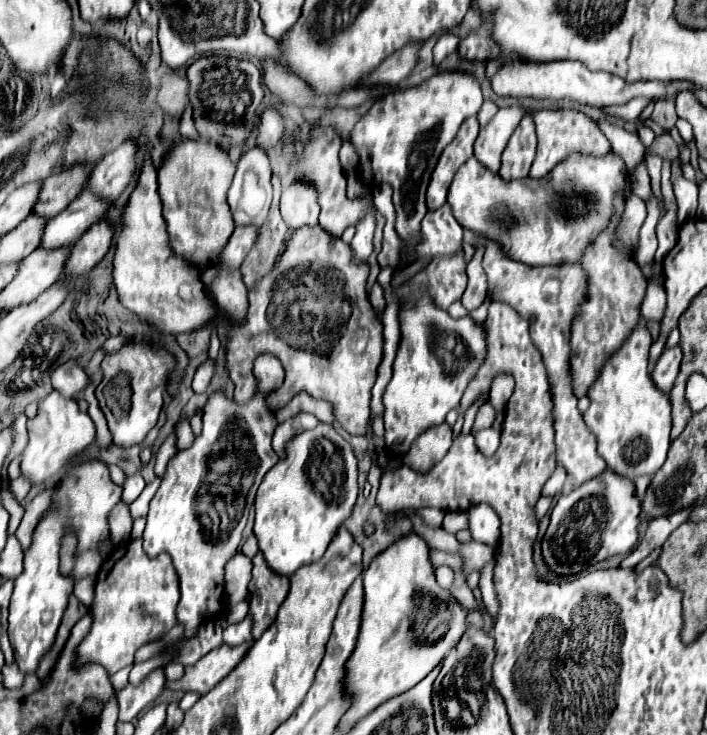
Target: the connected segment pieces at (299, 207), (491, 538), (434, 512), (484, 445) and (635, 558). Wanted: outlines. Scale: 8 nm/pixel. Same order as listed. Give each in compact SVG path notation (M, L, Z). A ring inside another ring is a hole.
M292 183L288 189L282 191L280 213L288 229L318 225L318 203L314 189L306 183Z
M474 505L468 513L472 539L494 547L498 541L498 515L494 515L494 509L490 505Z
M424 507L417 510L418 515L423 521L432 527L440 527L442 519L444 519L444 511L442 509Z
M480 429L474 433L474 439L476 439L476 447L480 449L480 453L490 457L498 449L500 431L498 429Z
M690 507L670 513L670 515L662 515L650 521L646 535L642 537L642 541L634 547L634 551L622 561L622 567L636 567L642 559L646 559L656 547L664 545L664 541L670 537L670 533L680 527L682 523L686 523L686 519L690 517Z

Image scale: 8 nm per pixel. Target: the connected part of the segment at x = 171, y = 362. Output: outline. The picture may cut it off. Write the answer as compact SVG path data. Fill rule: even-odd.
M128 343L120 351L108 353L104 357L104 361L102 361L104 381L96 389L96 397L100 401L102 413L106 415L108 429L110 429L112 441L116 445L120 445L124 449L128 449L132 445L140 445L144 441L144 437L150 433L150 429L156 425L158 415L160 415L160 409L162 409L162 401L164 401L162 395L164 395L164 389L166 389L166 383L168 383L168 377L170 377L174 365L176 365L174 355L170 355L164 349L154 349L148 343L140 343L140 345L138 343ZM116 373L126 373L132 379L130 381L132 383L132 407L126 413L116 413L110 407L106 407L106 399L104 399L104 393L102 393L102 389L110 383L110 379Z

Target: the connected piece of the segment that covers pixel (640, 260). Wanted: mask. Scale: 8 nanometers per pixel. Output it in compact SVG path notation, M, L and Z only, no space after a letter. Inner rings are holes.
M652 193L652 197L646 201L646 219L642 223L642 229L640 229L640 241L638 241L638 249L634 253L634 261L638 265L644 265L648 261L654 259L654 253L656 253L656 247L658 247L658 241L656 241L656 223L658 223L658 217L660 217L660 207L658 207L658 199L656 195Z

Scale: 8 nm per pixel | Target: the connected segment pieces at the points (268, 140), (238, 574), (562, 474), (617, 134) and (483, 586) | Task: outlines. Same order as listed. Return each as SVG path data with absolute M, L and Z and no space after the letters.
M274 109L264 111L262 123L260 123L258 147L270 149L272 145L276 145L282 139L282 135L284 135L284 119Z
M236 553L234 559L230 559L230 563L226 565L226 601L230 605L236 605L246 599L250 571L252 571L252 559L248 559L242 553Z
M556 465L556 471L552 473L552 477L546 481L546 487L544 487L544 493L542 495L558 495L564 487L564 481L566 481L566 469L562 465Z
M600 121L598 127L608 137L612 151L618 151L620 157L624 157L624 163L628 163L626 167L632 173L634 167L638 167L644 161L646 147L642 145L640 137L636 133L628 133L626 129L622 129L614 123L608 123L608 121Z
M486 563L480 569L480 593L482 593L482 603L488 611L488 615L492 617L492 621L498 619L498 599L496 599L496 591L494 591L494 583L492 583L492 567L494 563Z

